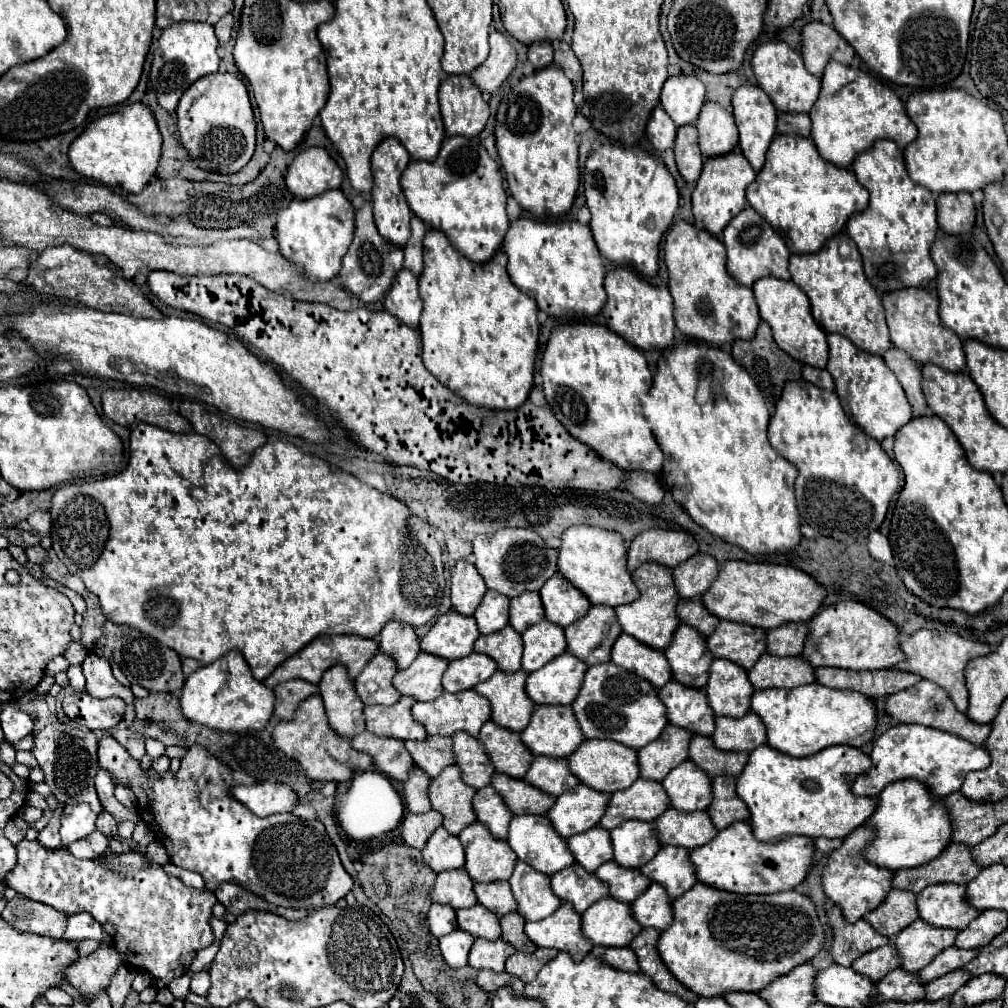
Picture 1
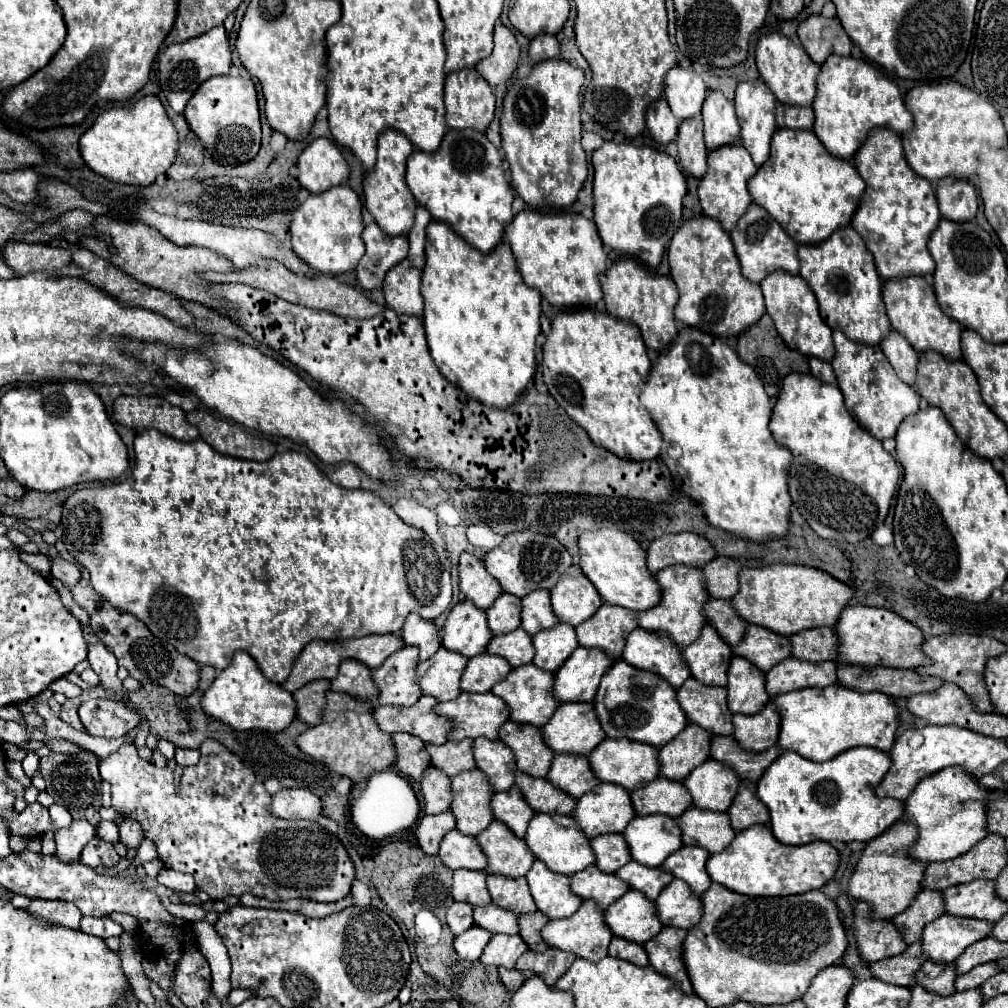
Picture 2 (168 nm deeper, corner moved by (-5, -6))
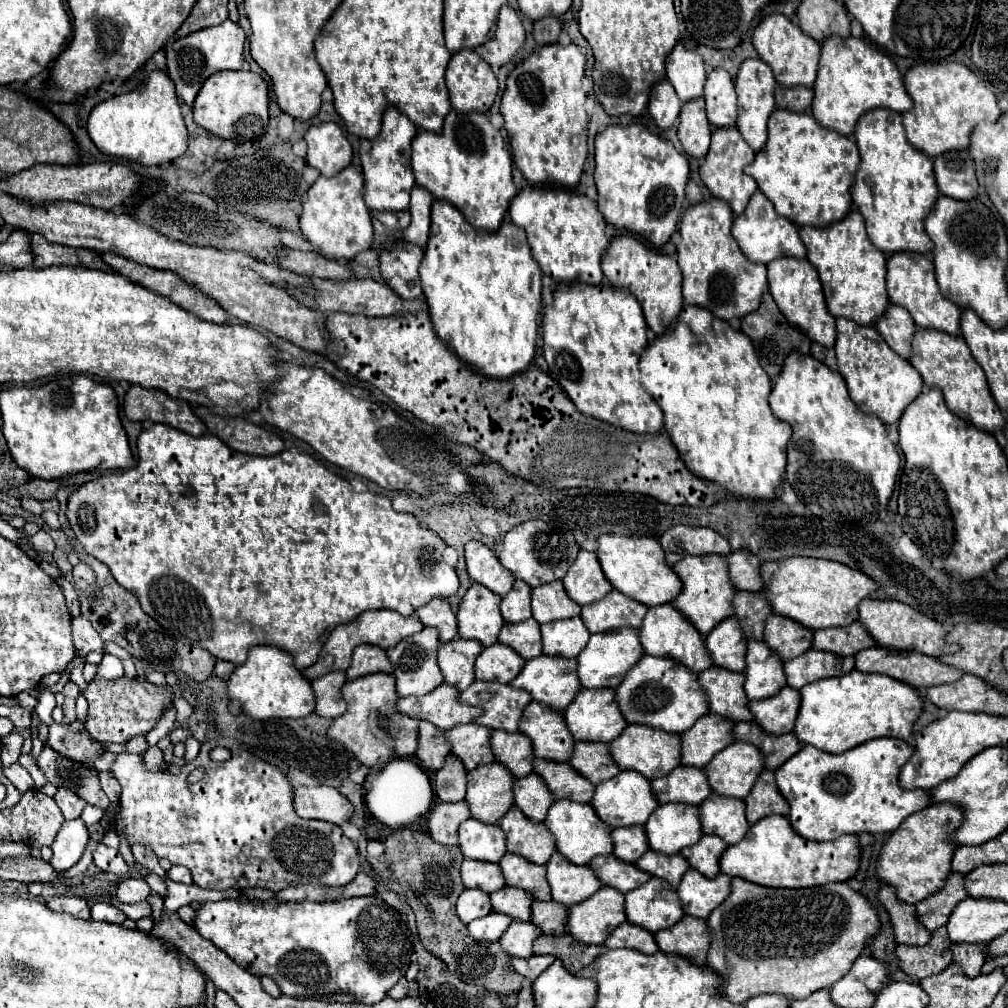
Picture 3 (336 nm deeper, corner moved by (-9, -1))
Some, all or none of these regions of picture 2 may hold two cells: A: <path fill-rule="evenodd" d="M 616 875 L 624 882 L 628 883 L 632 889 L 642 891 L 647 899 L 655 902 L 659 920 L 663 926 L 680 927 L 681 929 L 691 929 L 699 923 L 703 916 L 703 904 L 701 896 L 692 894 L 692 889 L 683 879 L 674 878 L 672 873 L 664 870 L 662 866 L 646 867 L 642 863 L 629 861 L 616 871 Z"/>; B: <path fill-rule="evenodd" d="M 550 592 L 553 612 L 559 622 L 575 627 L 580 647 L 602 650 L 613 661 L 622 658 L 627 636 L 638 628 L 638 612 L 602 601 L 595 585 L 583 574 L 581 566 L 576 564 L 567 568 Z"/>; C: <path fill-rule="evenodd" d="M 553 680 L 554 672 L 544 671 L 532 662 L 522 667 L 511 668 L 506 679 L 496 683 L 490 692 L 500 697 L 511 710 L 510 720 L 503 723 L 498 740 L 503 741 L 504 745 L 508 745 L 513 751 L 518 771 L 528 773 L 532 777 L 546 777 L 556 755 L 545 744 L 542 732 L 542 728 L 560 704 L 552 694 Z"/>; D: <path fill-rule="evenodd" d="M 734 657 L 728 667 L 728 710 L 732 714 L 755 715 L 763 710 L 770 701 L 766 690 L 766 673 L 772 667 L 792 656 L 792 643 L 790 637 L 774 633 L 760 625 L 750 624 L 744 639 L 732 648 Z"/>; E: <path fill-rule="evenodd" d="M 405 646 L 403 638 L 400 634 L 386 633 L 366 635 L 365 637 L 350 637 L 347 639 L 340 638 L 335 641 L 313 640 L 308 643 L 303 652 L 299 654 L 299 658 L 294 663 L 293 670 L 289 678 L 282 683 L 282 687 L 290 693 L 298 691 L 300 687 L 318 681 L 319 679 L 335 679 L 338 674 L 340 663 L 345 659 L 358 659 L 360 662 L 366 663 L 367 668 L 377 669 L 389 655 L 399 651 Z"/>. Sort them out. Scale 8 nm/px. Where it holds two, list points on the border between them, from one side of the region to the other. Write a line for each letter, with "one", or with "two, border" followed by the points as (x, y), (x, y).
A: two, border (674, 878), (662, 890), (653, 901)
B: two, border (603, 601), (590, 617), (575, 627)
C: two, border (510, 720), (521, 723), (526, 722), (529, 725), (541, 728)
D: two, border (734, 655), (736, 654), (750, 660), (765, 673)
E: one

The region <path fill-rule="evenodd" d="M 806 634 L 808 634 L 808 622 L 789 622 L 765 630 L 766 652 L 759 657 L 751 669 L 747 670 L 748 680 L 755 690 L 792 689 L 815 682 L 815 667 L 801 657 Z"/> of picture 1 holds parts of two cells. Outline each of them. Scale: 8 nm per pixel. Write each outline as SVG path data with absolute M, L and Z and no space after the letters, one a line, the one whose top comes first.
M789 622L765 630L766 652L778 657L801 655L806 634L808 622Z
M765 652L747 674L755 690L792 689L815 682L815 667L801 655L778 657Z

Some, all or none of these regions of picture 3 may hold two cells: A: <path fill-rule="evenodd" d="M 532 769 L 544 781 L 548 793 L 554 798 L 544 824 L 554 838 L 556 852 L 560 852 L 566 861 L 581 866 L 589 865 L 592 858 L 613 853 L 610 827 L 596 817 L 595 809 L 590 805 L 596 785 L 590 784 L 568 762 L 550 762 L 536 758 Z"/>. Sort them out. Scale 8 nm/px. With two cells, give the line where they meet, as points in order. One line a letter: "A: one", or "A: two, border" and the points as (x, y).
A: two, border (554, 801), (565, 799), (589, 803)

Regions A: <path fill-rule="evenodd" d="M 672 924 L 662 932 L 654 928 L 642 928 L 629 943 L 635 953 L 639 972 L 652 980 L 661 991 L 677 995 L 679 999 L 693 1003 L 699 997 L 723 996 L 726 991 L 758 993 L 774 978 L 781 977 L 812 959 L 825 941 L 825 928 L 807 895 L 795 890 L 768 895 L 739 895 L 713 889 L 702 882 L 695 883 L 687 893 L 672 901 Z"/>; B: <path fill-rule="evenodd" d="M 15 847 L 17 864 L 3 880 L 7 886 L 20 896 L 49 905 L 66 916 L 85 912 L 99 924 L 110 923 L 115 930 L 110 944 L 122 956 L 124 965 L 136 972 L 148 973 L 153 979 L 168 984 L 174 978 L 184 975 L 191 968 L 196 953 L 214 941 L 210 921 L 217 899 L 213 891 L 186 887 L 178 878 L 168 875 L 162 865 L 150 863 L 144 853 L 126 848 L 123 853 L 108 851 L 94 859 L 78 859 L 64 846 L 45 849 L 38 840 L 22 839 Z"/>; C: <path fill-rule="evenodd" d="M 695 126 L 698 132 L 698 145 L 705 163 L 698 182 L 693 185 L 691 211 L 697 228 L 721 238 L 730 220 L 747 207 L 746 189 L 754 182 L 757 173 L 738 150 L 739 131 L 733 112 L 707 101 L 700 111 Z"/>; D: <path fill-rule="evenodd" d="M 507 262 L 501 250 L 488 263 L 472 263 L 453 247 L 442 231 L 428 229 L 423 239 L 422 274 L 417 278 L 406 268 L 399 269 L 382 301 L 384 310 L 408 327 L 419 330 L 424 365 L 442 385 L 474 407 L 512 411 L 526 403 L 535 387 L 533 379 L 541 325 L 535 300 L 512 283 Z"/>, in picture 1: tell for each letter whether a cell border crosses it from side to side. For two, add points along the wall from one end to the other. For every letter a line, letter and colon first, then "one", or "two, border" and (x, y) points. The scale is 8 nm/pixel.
A: two, border (661, 932), (655, 941), (655, 948), (659, 959), (684, 985), (699, 996)
B: one
C: two, border (737, 149), (724, 155), (711, 156), (705, 160)
D: two, border (419, 278), (418, 293), (419, 299), (422, 302), (419, 329)

